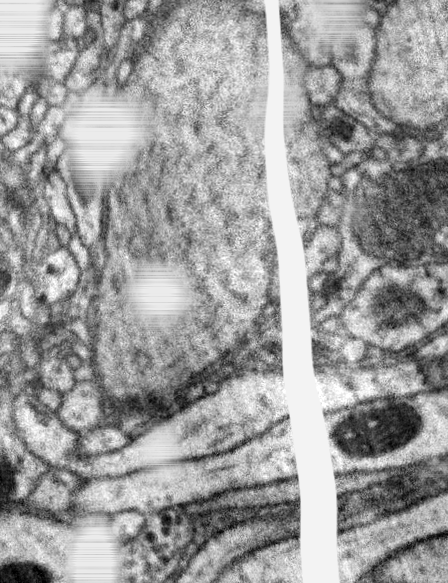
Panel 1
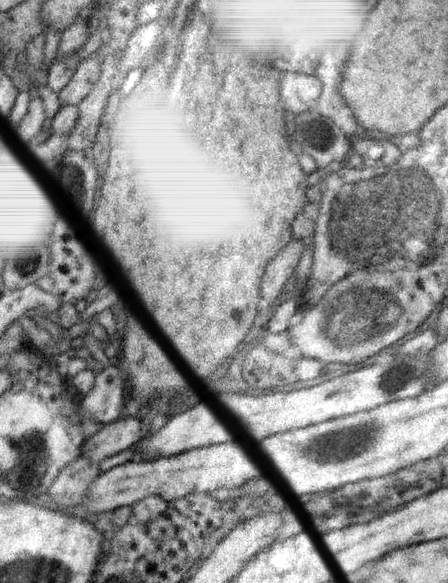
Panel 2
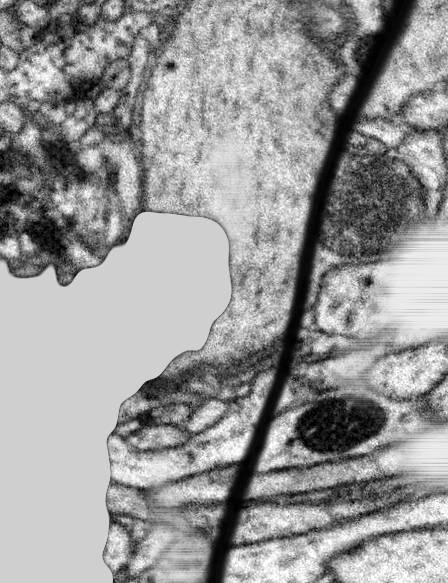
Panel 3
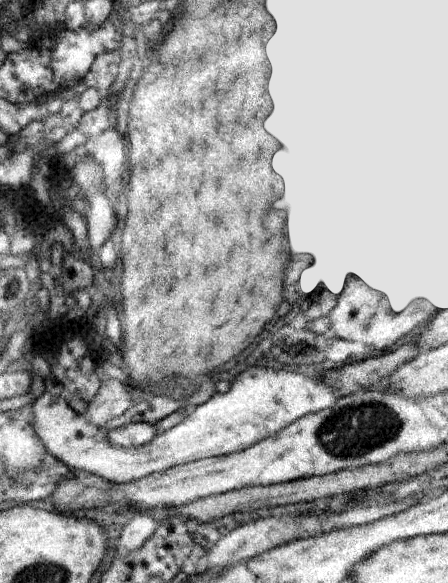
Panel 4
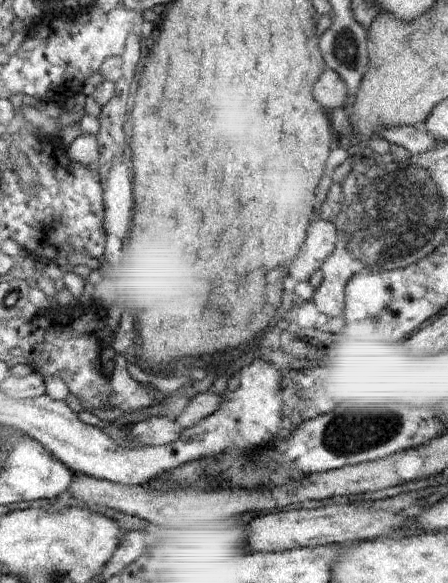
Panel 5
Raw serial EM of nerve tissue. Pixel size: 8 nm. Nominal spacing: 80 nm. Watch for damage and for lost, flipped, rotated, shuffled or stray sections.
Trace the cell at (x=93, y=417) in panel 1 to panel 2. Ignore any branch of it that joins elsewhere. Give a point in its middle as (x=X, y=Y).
(x=105, y=404)

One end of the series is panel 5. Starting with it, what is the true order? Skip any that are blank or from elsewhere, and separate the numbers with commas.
5, 3, 4, 1, 2

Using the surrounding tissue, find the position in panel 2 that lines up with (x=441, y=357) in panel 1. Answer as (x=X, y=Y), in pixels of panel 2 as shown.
(x=410, y=363)

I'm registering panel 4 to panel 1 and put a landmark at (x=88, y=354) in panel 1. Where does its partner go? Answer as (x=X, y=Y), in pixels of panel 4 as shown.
(x=106, y=353)

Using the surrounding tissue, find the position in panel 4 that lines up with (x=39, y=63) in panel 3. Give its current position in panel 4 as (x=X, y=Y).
(x=29, y=60)

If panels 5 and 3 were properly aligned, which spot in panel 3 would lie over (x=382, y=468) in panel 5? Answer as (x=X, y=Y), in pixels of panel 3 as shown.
(x=365, y=463)

